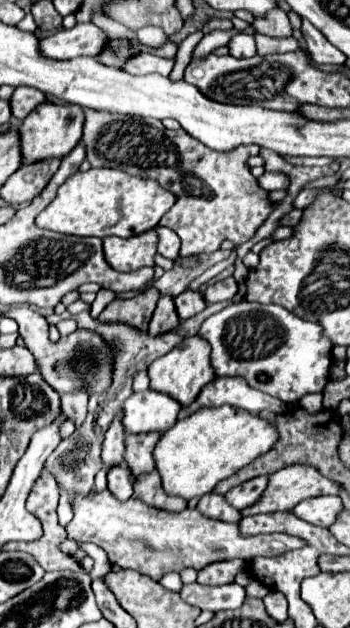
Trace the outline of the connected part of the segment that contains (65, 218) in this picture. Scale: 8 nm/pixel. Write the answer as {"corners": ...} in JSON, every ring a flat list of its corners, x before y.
{"corners":[[92,168,72,174,60,188,58,196,36,218,36,224,46,230,74,236,120,236,130,238,158,224,158,220,174,206,176,198,156,180,130,176,114,168]]}

